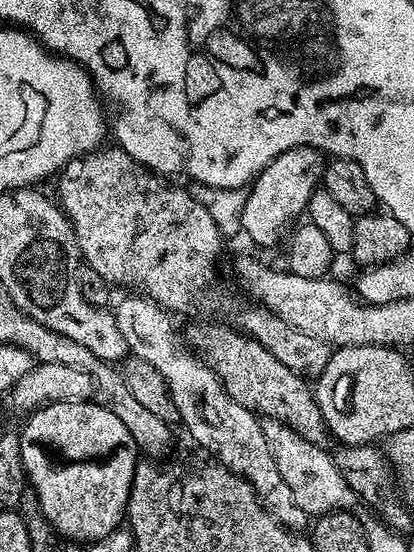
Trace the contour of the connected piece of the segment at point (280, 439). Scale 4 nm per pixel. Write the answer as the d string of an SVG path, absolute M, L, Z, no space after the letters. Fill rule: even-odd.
M265 418L260 423L262 436L266 436L266 444L270 444L270 452L274 456L274 464L278 464L278 472L282 480L286 480L290 493L294 496L294 504L302 508L309 516L331 514L333 510L353 509L358 499L350 484L336 467L335 457L328 450L310 444L310 440L302 440L302 436L286 424L273 418Z

